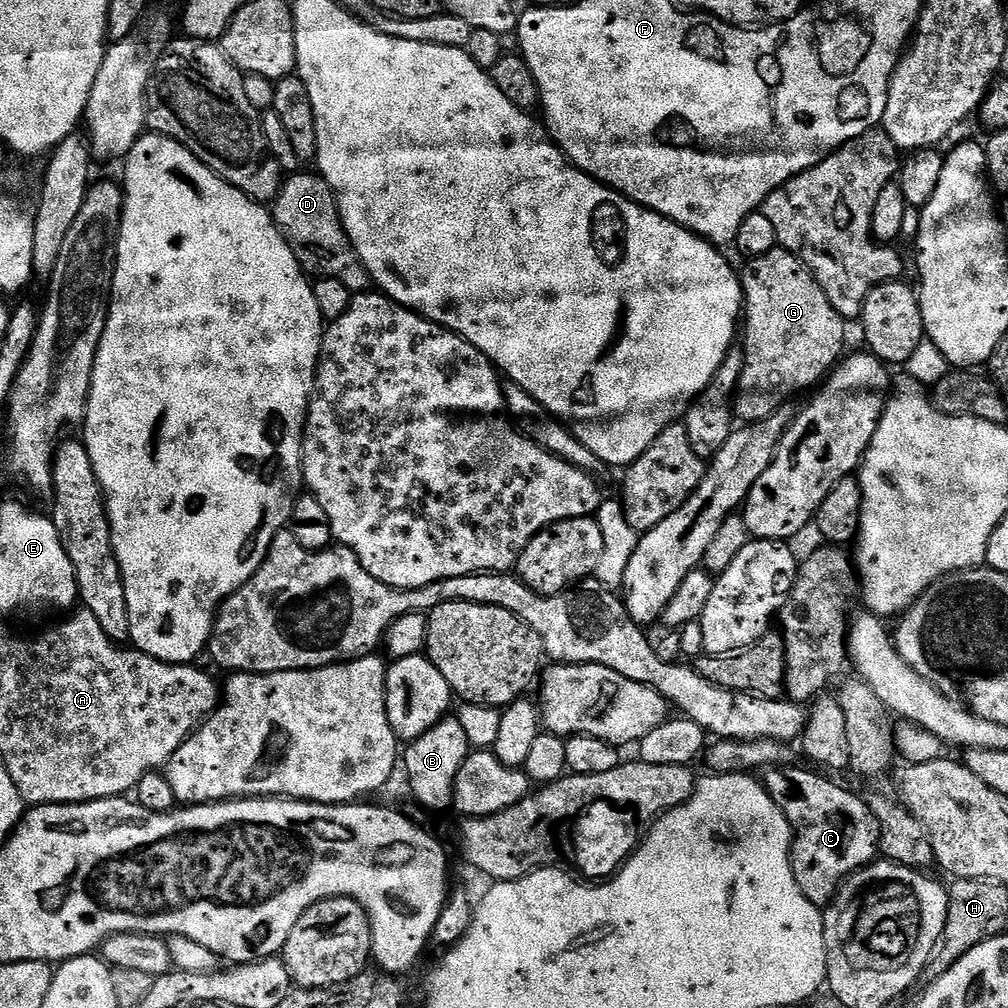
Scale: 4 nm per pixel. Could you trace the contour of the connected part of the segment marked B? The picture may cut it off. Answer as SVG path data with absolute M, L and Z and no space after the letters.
M449 714L439 720L422 738L411 741L402 752L402 772L408 775L408 784L412 787L412 796L424 808L432 812L444 812L453 807L454 782L458 778L458 770L468 757L470 745L462 723L455 715Z

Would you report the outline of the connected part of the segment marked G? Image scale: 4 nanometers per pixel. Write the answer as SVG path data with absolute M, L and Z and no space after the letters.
M777 246L770 254L747 261L739 273L740 287L744 289L742 305L742 347L744 365L742 378L736 390L734 412L741 421L756 424L759 420L770 418L779 408L789 403L791 396L804 392L807 388L815 389L836 367L845 355L844 317L830 306L830 298L818 286L812 271L794 254Z

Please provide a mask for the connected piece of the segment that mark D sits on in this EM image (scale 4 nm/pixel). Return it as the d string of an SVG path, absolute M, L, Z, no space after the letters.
M307 170L289 175L281 183L276 199L271 201L270 211L282 238L286 238L294 258L309 277L338 278L338 282L342 282L342 286L346 286L353 294L369 291L366 266L362 266L354 246L348 241L340 221L336 197L320 175Z

